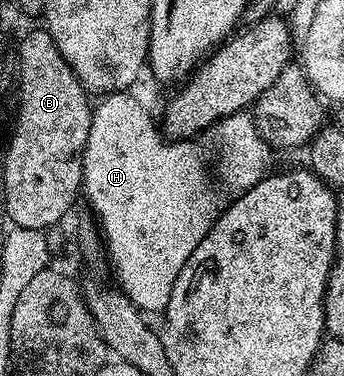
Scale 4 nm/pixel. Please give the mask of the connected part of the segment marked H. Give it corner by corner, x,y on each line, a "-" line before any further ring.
123,91
103,96
91,112
88,139
82,153
82,189
84,197
90,200
98,221
102,224
100,237
104,242
105,256
110,256
110,265
114,268
117,288
143,314
161,314
172,299
172,287
176,275
188,263
192,251
208,235
214,220
224,208
224,200
218,194
218,185
208,175
206,155
208,148
220,143
220,151
226,156
226,178
222,189
227,198
233,199
247,193
253,185
265,178
273,168
270,145
258,130
255,114
251,110
242,110
218,120
203,130
197,139
178,139
167,141
163,138
147,109
132,93

